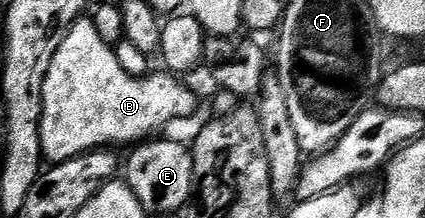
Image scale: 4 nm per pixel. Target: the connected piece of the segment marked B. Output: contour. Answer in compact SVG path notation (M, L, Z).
M82 19L74 23L63 43L59 43L59 51L55 51L55 59L51 59L51 71L47 71L47 79L43 83L45 102L41 116L41 152L44 160L60 163L95 149L118 147L128 141L141 143L156 134L153 133L156 129L171 124L176 117L191 116L199 108L197 96L176 76L160 72L153 71L144 77L136 77L123 71L123 67L119 67L114 46L99 39L99 31L95 31L92 20Z

